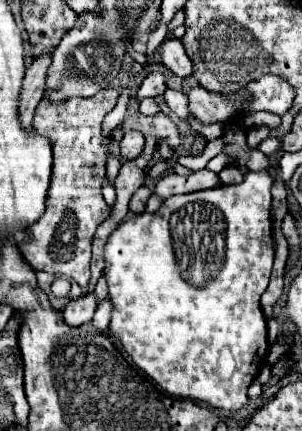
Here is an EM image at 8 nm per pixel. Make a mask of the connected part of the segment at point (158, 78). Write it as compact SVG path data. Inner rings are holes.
M158 66L158 70L146 74L146 78L142 80L142 84L140 84L138 92L136 92L136 98L138 98L138 100L148 98L148 96L154 98L154 96L164 94L164 90L166 90L166 80L168 80L168 72L164 72L162 68L164 68L164 66Z

